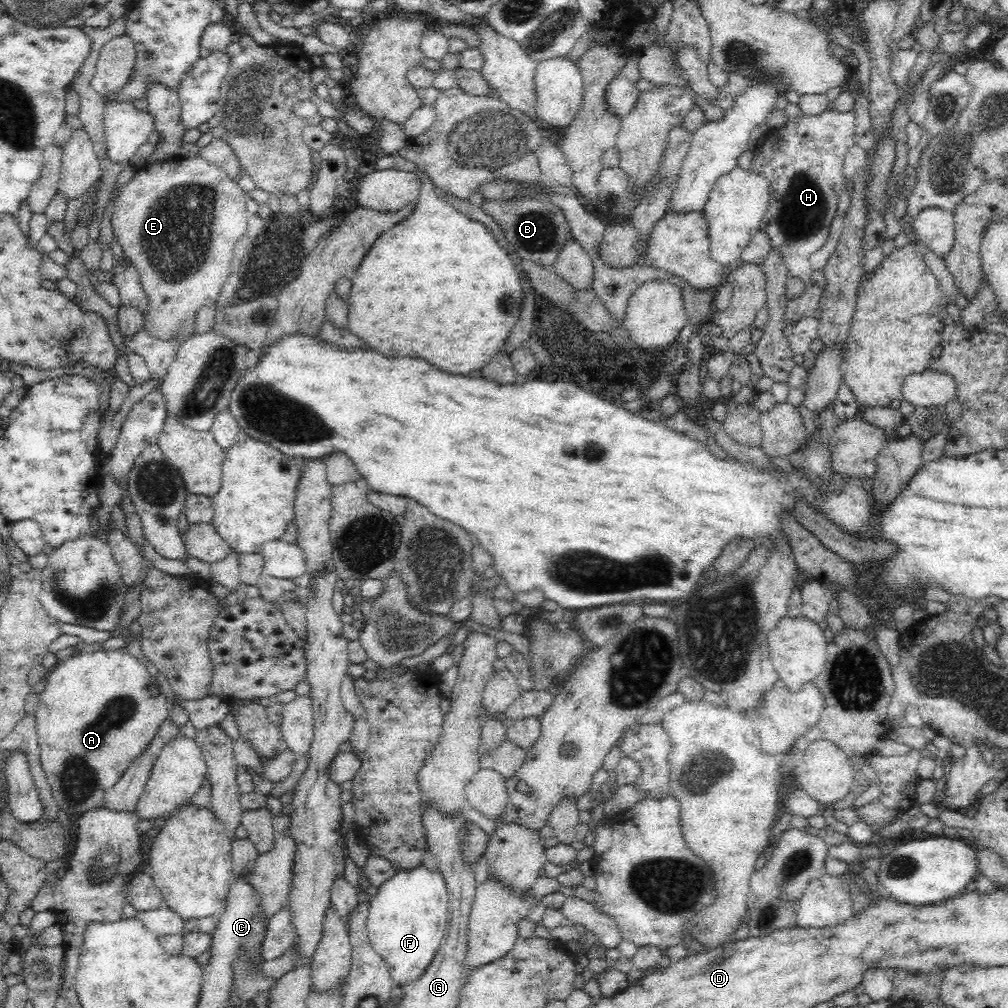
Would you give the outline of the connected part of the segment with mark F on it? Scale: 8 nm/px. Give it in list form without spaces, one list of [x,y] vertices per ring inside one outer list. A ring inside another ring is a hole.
[[[426,865],[404,867],[403,869],[395,869],[394,874],[382,882],[376,895],[368,903],[368,936],[376,953],[388,963],[394,986],[398,984],[404,986],[415,981],[434,958],[445,934],[449,902],[447,890],[446,879],[437,867],[426,867]]]

